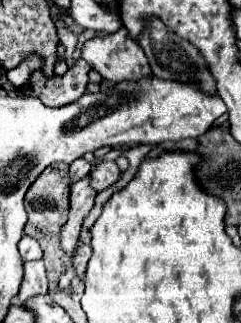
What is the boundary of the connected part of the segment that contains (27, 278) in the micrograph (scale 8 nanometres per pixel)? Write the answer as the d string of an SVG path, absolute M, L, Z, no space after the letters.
M25 261L23 263L25 275L23 275L23 283L19 289L17 299L23 303L23 299L29 299L31 295L39 295L47 291L47 275L45 275L45 267L43 261Z

